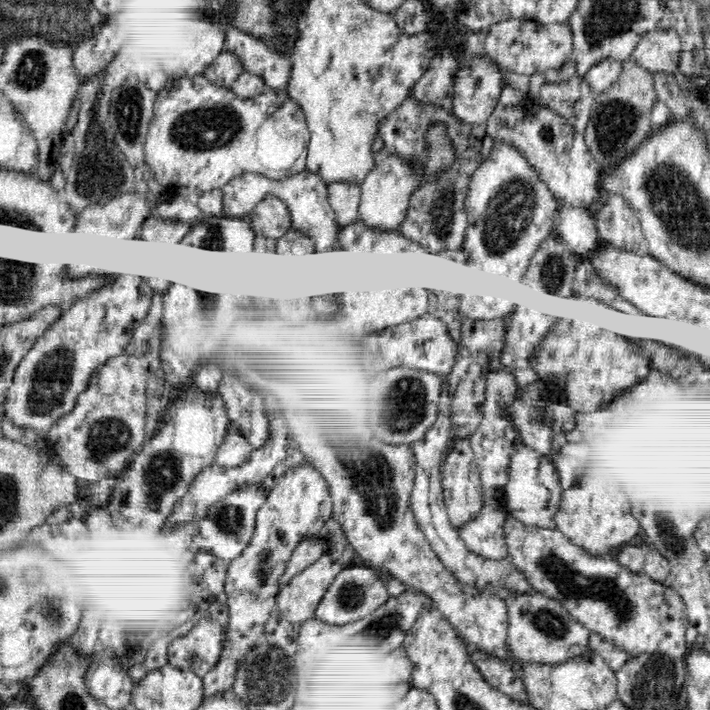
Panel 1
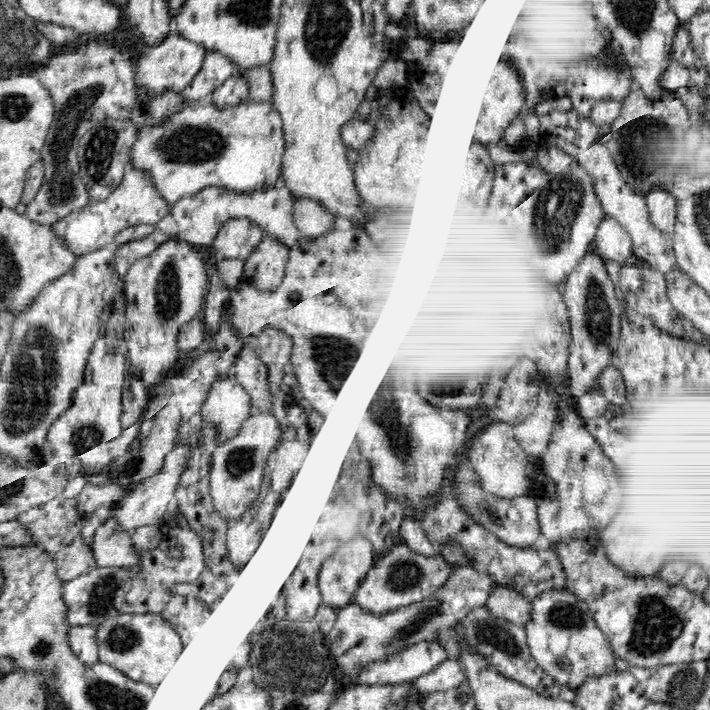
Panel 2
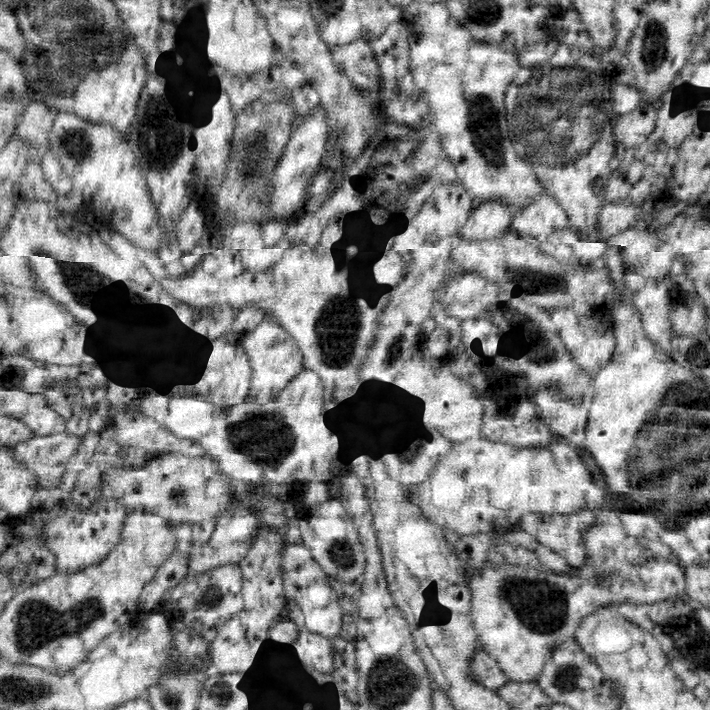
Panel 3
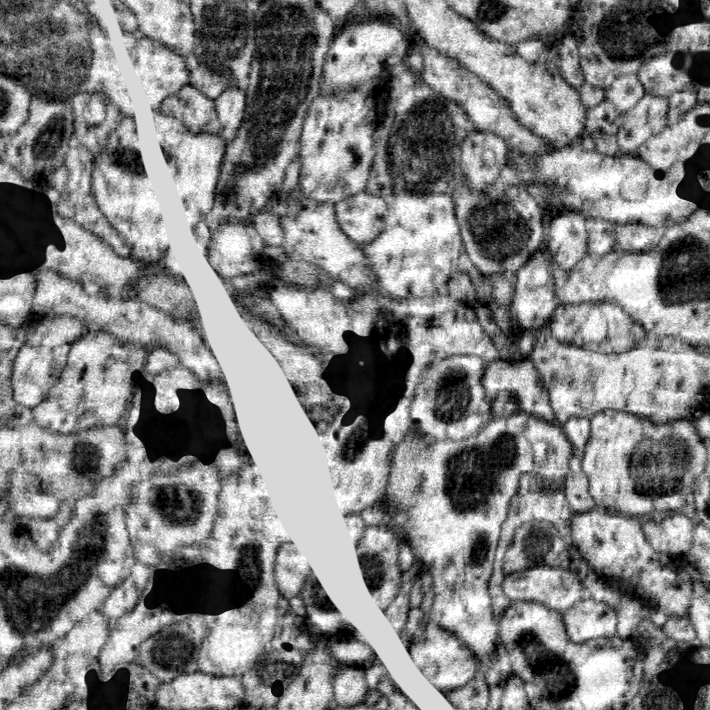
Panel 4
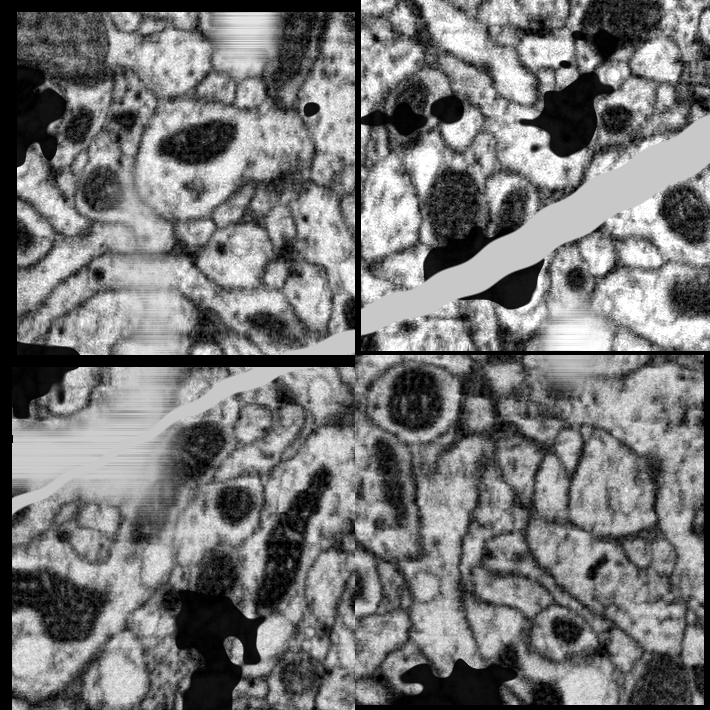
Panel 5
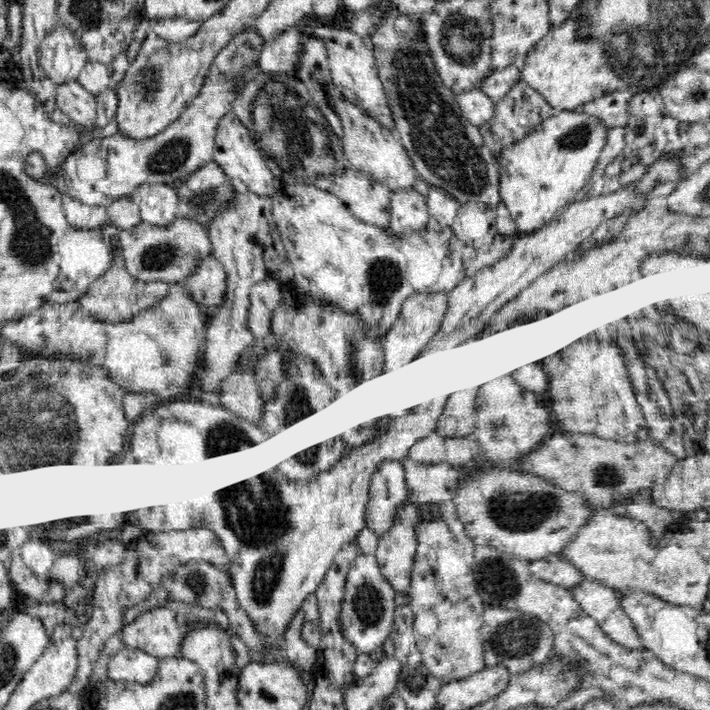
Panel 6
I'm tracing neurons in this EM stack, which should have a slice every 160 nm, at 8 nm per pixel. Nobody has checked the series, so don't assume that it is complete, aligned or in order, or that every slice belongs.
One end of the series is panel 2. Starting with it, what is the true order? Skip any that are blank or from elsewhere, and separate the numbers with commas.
2, 1, 5, 4, 6, 3

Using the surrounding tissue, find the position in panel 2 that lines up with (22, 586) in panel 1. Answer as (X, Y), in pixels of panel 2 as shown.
(10, 549)

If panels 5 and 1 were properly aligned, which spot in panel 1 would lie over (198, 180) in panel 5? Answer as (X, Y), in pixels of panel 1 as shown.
(190, 169)

